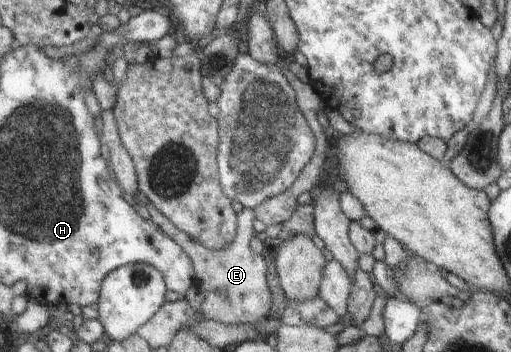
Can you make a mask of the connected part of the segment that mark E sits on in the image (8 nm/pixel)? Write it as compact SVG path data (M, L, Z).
M151 202L146 205L151 215L150 220L156 223L163 232L176 241L192 260L195 266L195 283L197 288L209 293L203 302L202 315L206 320L215 320L222 324L245 324L253 326L259 319L263 319L271 307L271 293L265 279L265 261L262 255L255 255L249 249L249 241L255 237L253 221L255 212L251 208L239 208L239 232L236 239L224 250L212 250L203 243L190 238L183 230L179 229L169 218L160 212Z

